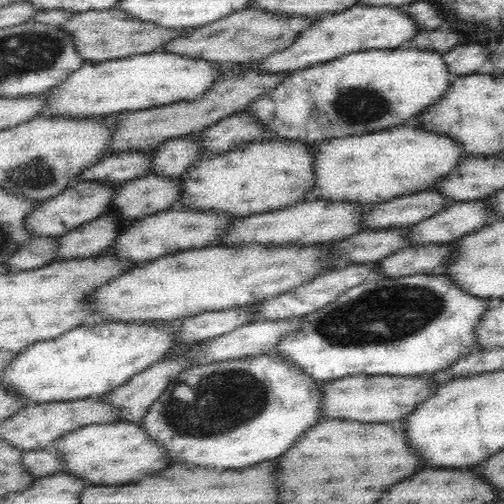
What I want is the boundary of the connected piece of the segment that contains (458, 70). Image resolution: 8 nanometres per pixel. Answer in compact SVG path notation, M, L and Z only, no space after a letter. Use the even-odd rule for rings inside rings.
M464 44L442 54L450 73L456 75L489 74L492 63L488 63L488 49L482 45Z

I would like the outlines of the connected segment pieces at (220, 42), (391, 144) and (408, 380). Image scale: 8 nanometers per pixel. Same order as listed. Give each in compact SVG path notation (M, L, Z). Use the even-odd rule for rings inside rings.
M248 7L211 24L190 29L186 36L174 38L160 50L182 56L200 57L212 64L258 62L270 54L286 50L300 32L315 24L315 20L318 19L306 16L279 16L278 13Z
M412 124L362 136L334 138L318 142L315 148L314 188L306 194L305 200L348 201L361 206L431 190L436 182L470 159L452 137Z
M348 376L322 386L322 419L344 419L376 424L375 422L400 423L418 404L429 400L439 388L438 380L426 376Z

